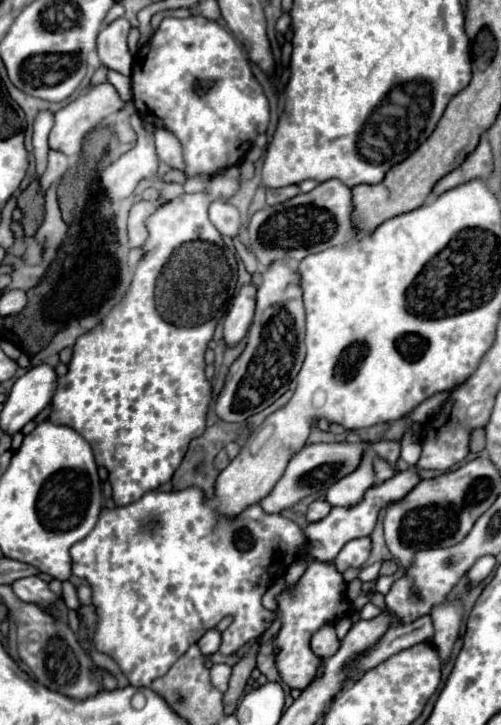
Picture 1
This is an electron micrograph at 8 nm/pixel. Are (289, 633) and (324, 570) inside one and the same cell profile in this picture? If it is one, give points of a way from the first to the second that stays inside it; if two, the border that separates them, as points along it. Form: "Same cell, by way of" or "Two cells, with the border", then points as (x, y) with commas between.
Same cell, by way of (287, 615), (313, 601)

